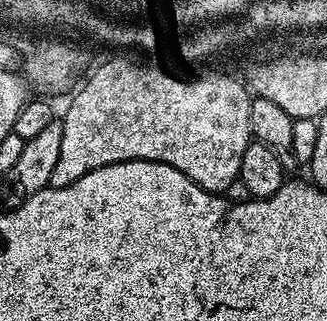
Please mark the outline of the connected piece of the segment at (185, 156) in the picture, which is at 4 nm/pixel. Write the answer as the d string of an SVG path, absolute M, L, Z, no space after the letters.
M118 56L122 57L110 57L103 65L96 66L94 74L92 69L77 86L78 94L71 99L66 118L60 121L60 160L52 170L50 185L71 185L100 167L121 161L159 161L168 167L176 167L176 171L188 175L188 179L200 188L210 193L225 194L227 187L238 180L240 159L244 159L244 151L252 140L248 123L251 90L226 73L206 73L203 77L185 81L154 65L137 65L126 58L129 56Z

